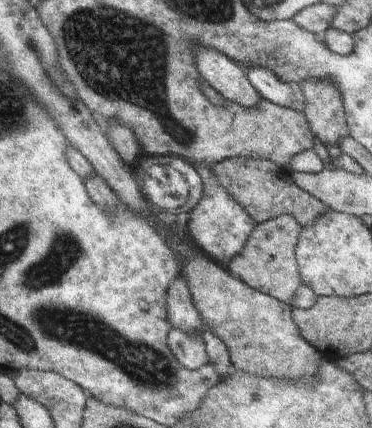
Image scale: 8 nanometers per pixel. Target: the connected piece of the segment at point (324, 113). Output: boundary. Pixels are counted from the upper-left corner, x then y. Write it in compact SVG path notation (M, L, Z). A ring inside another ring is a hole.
M306 79L304 83L299 83L305 97L305 108L303 114L306 116L310 129L325 146L328 144L340 144L340 139L350 134L346 121L344 100L340 90L329 82L328 79Z

